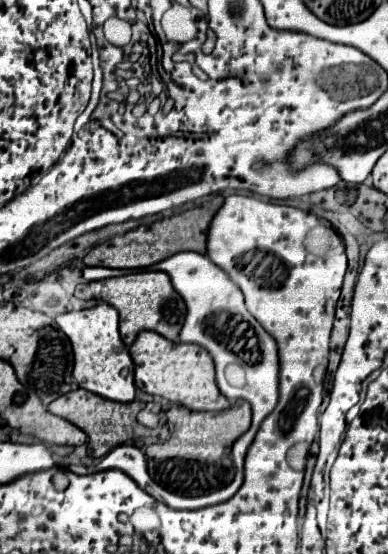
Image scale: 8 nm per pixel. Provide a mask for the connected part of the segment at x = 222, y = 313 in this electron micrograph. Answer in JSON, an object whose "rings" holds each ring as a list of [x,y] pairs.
{"rings":[[[176,253],[152,267],[170,275],[174,289],[186,303],[186,319],[180,331],[182,343],[204,347],[216,365],[216,383],[224,397],[246,399],[252,405],[252,433],[278,401],[278,347],[260,323],[248,313],[242,291],[228,275],[200,253]]]}

